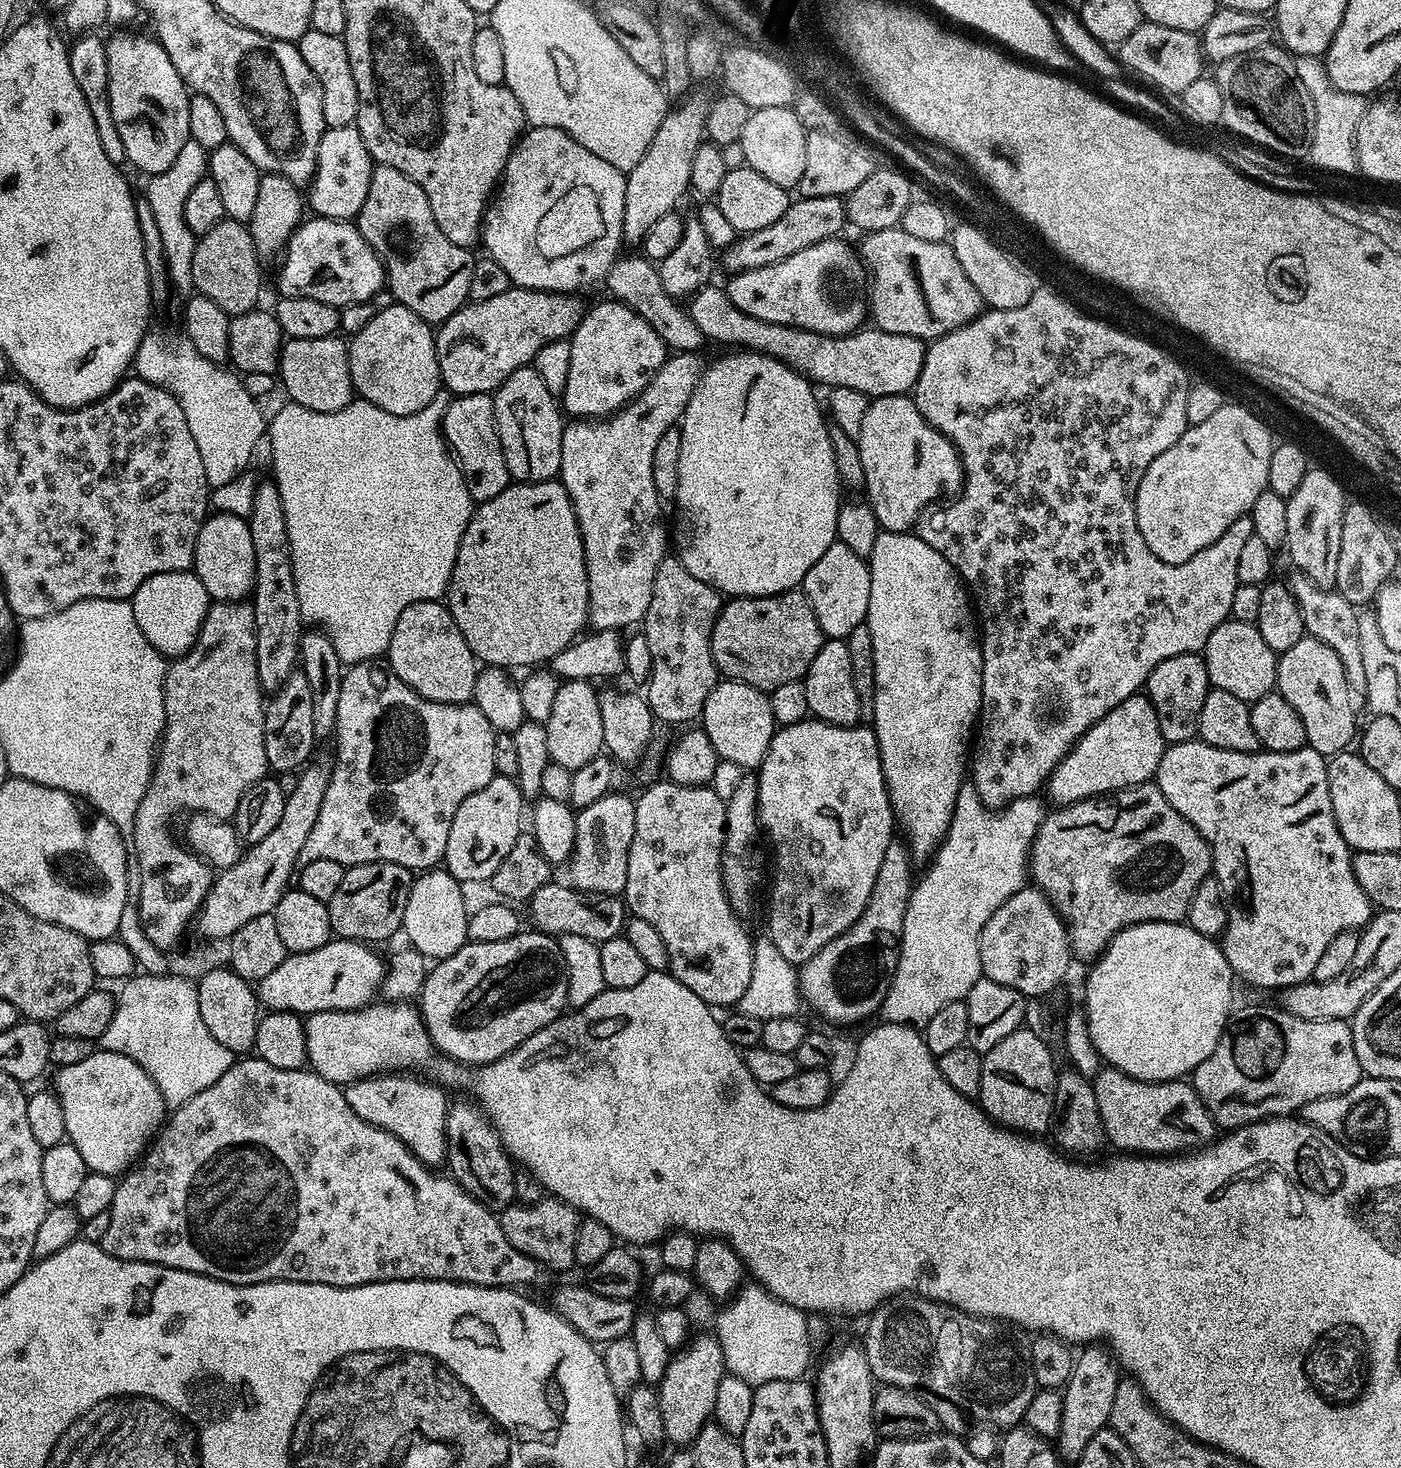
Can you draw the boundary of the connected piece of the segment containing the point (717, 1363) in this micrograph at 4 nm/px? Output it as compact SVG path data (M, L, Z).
M693 1335L673 1355L658 1385L664 1434L669 1441L672 1439L676 1446L688 1444L710 1423L714 1398L718 1398L718 1382L725 1374L723 1348L715 1335Z

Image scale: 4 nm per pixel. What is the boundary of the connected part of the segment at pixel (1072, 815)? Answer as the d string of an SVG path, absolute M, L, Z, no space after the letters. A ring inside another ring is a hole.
M1155 783L1136 784L1133 788L1123 788L1120 792L1109 792L1107 796L1092 796L1088 800L1079 800L1073 804L1066 804L1049 811L1040 824L1036 832L1036 837L1032 843L1032 853L1028 855L1028 871L1030 880L1035 887L1039 888L1048 901L1055 908L1061 920L1064 921L1065 928L1068 929L1068 940L1072 943L1072 955L1080 956L1087 962L1095 961L1096 957L1103 952L1106 945L1124 928L1129 928L1142 922L1174 922L1175 924L1187 921L1188 907L1194 898L1194 890L1198 890L1200 883L1212 872L1212 851L1208 849L1208 843L1166 802L1162 790L1157 788Z

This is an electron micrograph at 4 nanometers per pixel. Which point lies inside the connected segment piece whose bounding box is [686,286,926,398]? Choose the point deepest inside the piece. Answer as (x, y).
(871, 360)

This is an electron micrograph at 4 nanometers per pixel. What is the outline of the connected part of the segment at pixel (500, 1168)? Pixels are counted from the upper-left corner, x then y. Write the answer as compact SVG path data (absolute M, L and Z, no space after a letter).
M453 1099L448 1105L446 1138L448 1139L447 1171L475 1200L493 1210L503 1210L516 1200L514 1161L504 1149L500 1133L475 1099Z

